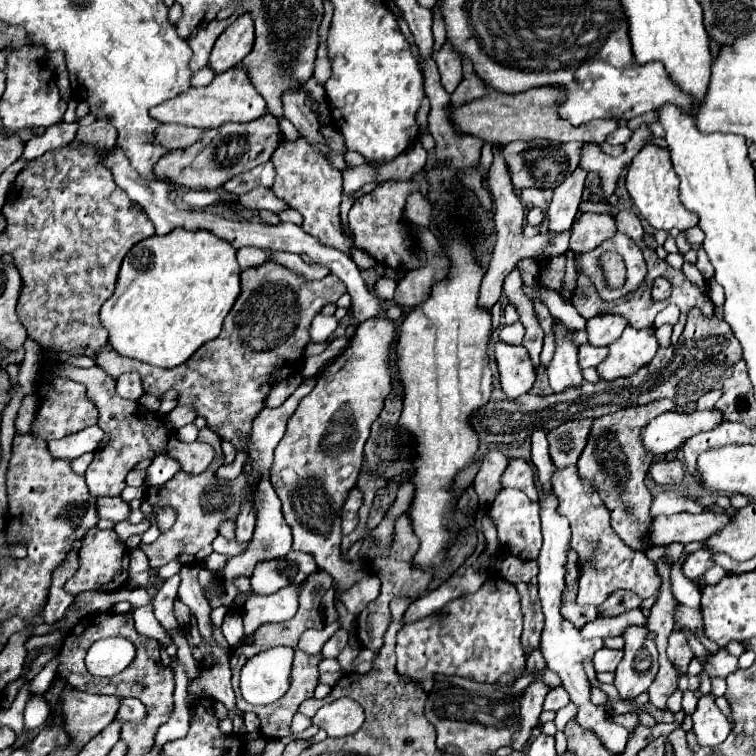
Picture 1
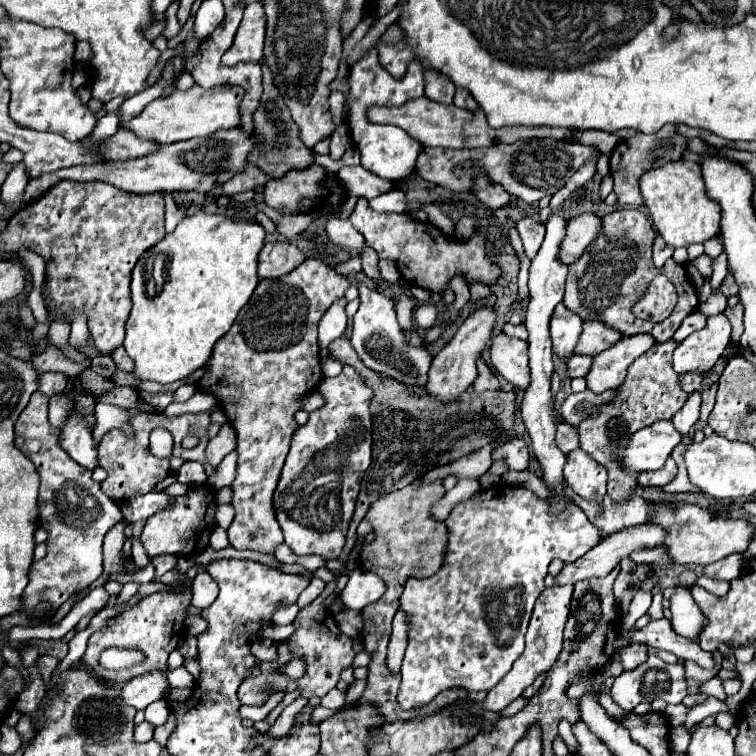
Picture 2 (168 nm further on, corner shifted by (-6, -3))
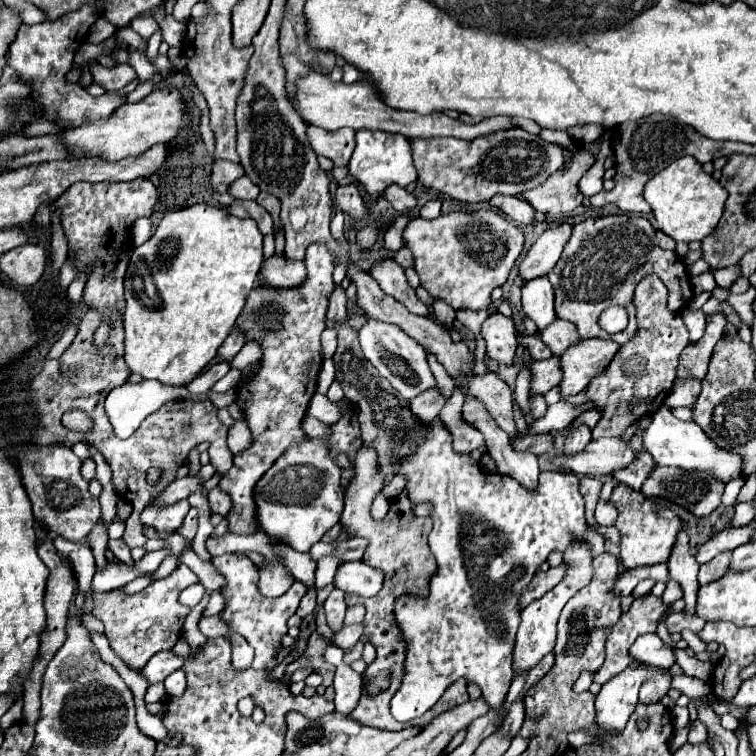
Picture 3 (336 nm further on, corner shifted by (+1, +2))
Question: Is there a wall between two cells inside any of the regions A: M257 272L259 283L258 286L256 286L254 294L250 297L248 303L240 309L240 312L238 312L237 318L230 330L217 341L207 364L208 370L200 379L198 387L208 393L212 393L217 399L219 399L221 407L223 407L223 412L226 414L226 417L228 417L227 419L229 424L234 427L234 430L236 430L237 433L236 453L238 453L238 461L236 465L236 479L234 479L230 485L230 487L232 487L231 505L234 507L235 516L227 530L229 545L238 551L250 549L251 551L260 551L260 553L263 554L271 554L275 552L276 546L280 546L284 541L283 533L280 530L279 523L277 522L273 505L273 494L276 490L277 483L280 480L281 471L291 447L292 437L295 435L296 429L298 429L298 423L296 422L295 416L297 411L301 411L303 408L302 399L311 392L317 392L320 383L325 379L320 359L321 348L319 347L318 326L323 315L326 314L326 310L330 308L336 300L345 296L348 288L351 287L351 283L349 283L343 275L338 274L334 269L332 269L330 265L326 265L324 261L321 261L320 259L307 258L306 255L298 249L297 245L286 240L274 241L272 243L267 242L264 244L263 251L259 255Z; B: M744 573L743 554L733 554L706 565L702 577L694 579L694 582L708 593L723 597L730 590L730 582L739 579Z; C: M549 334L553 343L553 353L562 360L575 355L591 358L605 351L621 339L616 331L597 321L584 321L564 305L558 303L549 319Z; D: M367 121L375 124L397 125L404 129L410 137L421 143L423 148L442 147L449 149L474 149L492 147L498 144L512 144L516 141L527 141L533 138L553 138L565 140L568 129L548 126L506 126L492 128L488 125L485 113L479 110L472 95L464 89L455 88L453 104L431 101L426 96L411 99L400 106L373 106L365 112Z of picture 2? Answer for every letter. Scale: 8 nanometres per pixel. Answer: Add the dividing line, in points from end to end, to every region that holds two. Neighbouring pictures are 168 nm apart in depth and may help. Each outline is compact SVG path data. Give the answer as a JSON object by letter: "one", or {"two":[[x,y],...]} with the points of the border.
{"A":{"two":[[306,257],[293,270],[280,278],[259,280]]},"B":{"two":[[703,575],[711,575],[714,578],[729,582]]},"C":{"two":[[585,322],[580,326],[579,338],[572,348],[573,353]]},"D":{"two":[[452,104],[470,111],[478,110]]}}

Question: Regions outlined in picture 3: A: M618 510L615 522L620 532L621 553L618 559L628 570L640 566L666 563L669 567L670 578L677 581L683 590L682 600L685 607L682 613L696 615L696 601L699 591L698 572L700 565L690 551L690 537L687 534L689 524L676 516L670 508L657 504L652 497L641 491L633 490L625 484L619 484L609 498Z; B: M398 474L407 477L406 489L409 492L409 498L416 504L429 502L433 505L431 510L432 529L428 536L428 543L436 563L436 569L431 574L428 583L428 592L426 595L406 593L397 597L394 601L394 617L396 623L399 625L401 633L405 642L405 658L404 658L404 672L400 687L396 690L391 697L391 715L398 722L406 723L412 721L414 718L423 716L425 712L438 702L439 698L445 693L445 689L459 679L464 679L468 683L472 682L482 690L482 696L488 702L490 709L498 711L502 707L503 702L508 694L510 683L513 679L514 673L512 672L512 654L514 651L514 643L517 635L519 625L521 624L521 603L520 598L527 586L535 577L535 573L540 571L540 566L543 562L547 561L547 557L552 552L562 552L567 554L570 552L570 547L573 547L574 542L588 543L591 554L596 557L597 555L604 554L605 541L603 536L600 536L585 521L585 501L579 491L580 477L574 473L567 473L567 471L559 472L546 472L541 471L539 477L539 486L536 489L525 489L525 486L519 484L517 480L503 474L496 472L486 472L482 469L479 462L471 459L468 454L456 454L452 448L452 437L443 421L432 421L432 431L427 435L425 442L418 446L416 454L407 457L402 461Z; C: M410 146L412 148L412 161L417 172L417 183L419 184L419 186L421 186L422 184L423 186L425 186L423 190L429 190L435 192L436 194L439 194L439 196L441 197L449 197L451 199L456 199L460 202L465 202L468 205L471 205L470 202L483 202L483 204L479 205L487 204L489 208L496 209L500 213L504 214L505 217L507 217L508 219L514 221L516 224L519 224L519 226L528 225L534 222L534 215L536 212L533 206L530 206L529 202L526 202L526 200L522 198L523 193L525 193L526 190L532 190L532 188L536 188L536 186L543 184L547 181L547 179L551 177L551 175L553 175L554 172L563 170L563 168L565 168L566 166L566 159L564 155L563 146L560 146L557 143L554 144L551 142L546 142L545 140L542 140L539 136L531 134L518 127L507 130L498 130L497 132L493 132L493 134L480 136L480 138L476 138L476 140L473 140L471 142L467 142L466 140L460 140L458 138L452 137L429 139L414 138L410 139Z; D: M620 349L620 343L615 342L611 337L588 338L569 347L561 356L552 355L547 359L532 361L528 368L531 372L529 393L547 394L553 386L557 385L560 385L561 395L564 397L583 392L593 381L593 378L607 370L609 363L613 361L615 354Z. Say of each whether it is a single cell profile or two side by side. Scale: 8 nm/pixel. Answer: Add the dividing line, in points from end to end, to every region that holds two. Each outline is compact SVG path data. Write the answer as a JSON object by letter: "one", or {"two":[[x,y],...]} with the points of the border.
{"A":{"two":[[685,531],[683,530],[677,536],[666,563]]},"B":"one","C":{"two":[[521,196],[495,193],[487,203]]},"D":{"two":[[560,356],[561,370],[560,384]]}}

